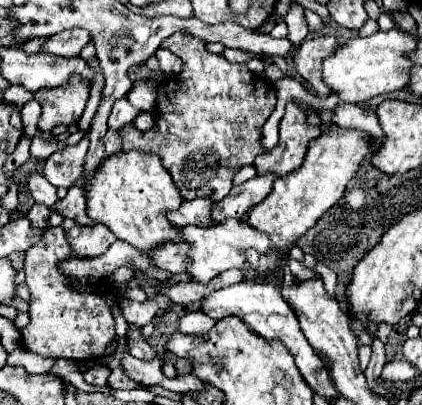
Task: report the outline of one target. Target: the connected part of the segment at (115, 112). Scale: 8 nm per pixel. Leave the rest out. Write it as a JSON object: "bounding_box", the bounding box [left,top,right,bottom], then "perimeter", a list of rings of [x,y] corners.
{"bounding_box":[108,98,138,130],"perimeter":[[[120,98],[120,100],[116,100],[114,106],[112,106],[112,112],[110,112],[110,116],[108,116],[108,128],[120,130],[120,128],[126,126],[128,122],[132,122],[136,116],[138,116],[138,110],[136,110],[126,98]]]}

